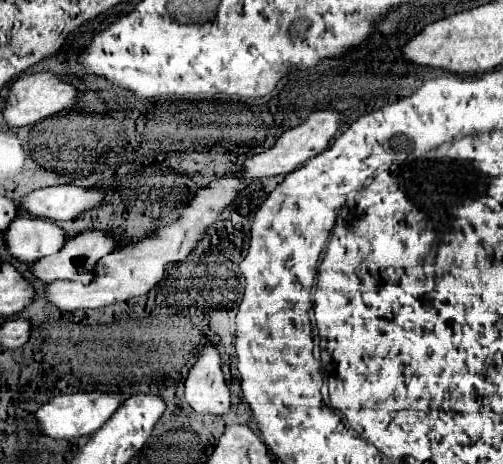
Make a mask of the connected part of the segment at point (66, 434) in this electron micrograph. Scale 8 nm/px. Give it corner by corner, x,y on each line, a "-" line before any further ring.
76,392
76,394
56,394
44,406
40,406
34,414
36,426
44,436
54,440
72,442
80,436
88,436
96,432
126,400
122,394
106,394
106,392

